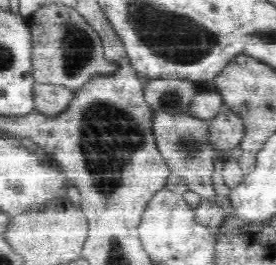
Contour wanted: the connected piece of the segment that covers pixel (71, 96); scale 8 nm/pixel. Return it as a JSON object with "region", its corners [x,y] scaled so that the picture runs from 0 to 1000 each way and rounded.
{"region":[[[127,321],[127,411],[170,445],[207,445],[250,411],[272,374],[272,340],[232,321]]]}

